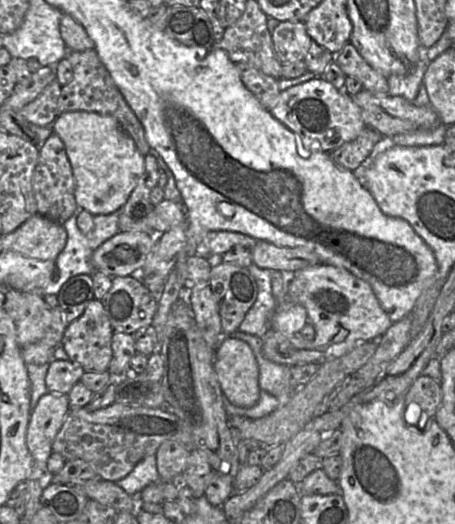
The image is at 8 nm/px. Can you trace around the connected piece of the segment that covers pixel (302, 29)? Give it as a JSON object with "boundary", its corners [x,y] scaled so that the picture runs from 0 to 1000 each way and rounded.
{"boundary":[[[618,40],[596,69],[604,103],[622,122],[668,115],[688,78],[666,40]]]}

